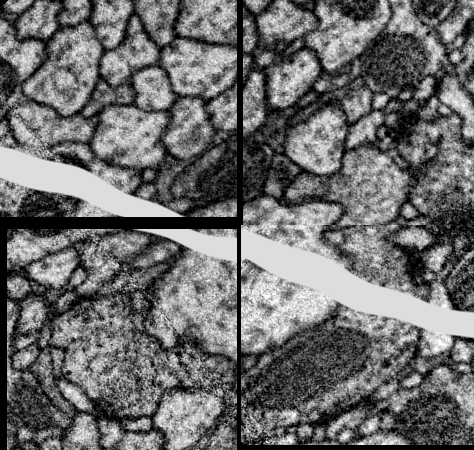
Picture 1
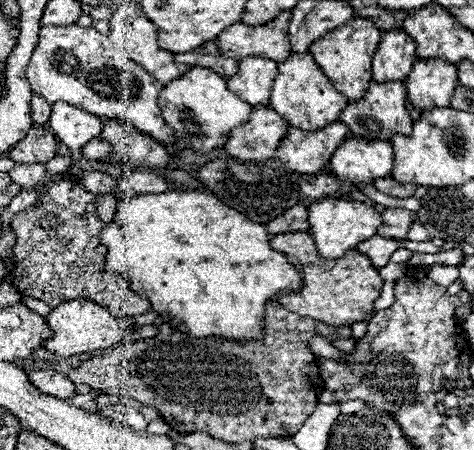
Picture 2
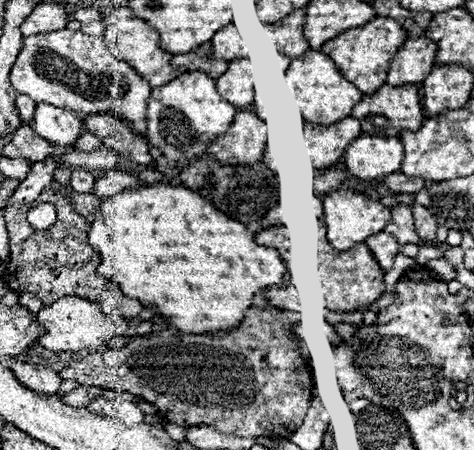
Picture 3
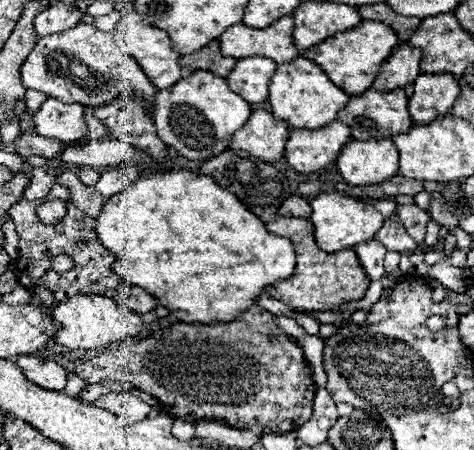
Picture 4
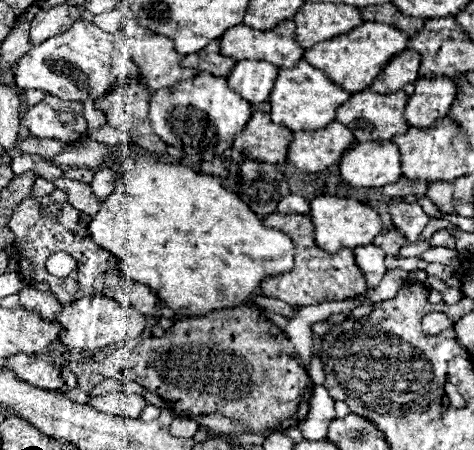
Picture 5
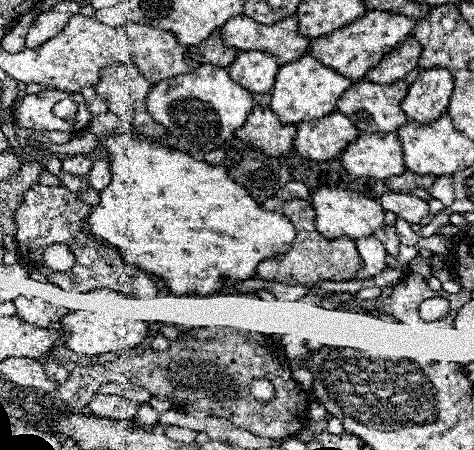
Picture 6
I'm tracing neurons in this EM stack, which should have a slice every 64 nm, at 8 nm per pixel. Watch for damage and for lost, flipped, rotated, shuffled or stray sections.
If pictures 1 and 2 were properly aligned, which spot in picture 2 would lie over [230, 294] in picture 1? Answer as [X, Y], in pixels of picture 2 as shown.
[193, 258]

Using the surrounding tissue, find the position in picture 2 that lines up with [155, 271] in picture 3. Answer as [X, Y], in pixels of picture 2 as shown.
[168, 266]

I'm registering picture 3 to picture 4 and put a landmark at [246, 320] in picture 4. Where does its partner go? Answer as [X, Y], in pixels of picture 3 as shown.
[237, 322]

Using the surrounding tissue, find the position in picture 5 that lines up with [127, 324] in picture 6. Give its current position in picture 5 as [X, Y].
[128, 317]

